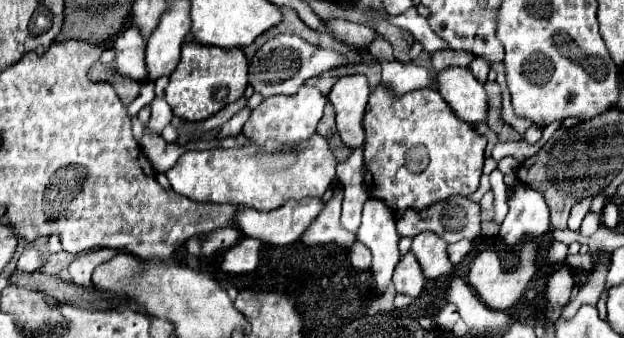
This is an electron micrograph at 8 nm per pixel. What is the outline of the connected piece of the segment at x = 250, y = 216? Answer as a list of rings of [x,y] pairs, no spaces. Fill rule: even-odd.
[[[302,199],[302,201],[288,201],[282,207],[268,211],[268,213],[260,213],[252,207],[244,207],[244,205],[236,205],[236,213],[234,213],[234,225],[238,227],[238,231],[244,237],[252,237],[252,239],[260,239],[264,243],[270,245],[292,245],[294,241],[300,239],[300,235],[304,233],[304,229],[312,223],[312,219],[322,211],[324,203],[320,199]]]

